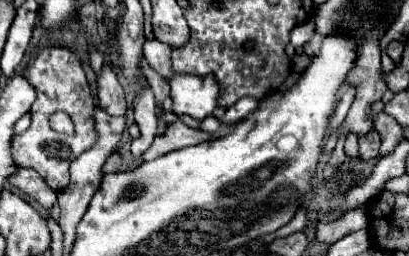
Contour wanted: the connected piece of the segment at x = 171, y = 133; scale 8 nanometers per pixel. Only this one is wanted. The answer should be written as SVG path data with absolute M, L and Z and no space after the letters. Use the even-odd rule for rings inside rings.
M173 122L167 126L167 130L163 134L159 134L151 148L143 154L143 160L155 160L157 156L163 156L167 152L185 148L185 146L197 146L203 144L207 140L213 140L213 136L209 132L203 130L193 130L189 126L185 126L183 122Z

